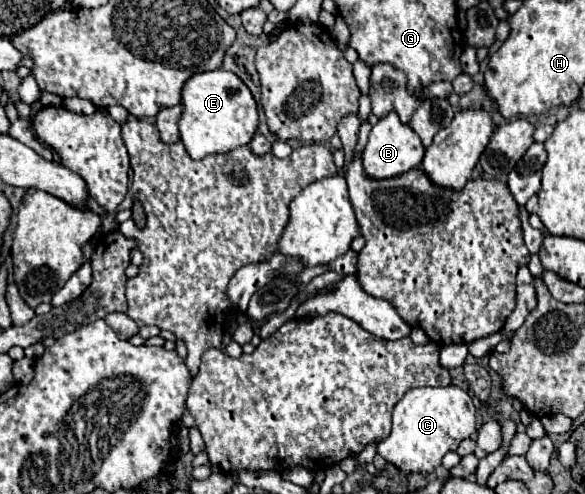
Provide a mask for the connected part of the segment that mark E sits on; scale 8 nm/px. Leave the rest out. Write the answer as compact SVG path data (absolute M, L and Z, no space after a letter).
M226 69L204 71L190 77L182 91L184 115L180 119L180 139L192 159L204 159L222 151L248 145L258 129L258 107L250 89L238 75Z

